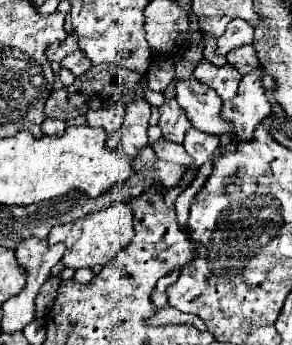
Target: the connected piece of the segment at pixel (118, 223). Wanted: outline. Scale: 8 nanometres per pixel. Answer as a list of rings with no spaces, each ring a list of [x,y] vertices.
[[[116,201],[114,207],[100,209],[96,213],[90,213],[82,219],[76,219],[72,223],[54,227],[48,235],[50,243],[66,243],[66,253],[64,253],[64,263],[66,267],[80,269],[80,267],[94,267],[94,265],[106,265],[112,261],[134,237],[132,229],[132,209],[128,207],[126,201]]]

